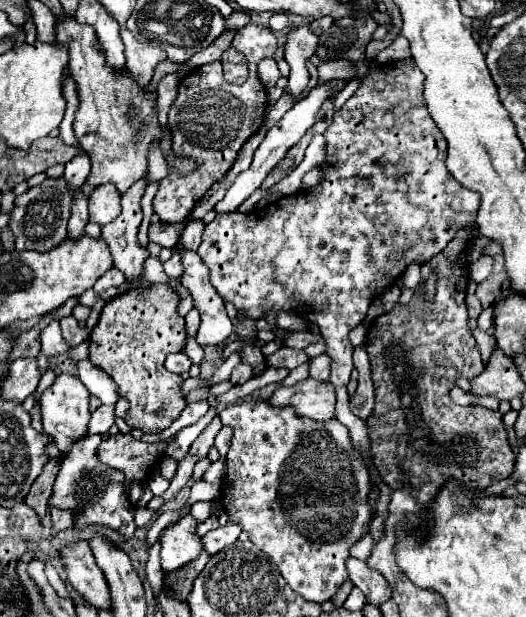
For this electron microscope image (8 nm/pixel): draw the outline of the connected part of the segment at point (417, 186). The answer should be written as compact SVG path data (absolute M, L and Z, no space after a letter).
M407 58L407 60L401 60L401 62L391 62L391 64L385 64L383 68L379 70L373 70L363 82L361 86L357 88L357 92L343 104L343 108L339 112L335 112L335 118L333 118L333 124L325 130L325 138L327 138L327 158L323 162L323 182L321 182L321 190L299 190L291 196L283 196L279 200L275 200L273 204L265 206L263 210L255 210L255 212L249 212L249 214L239 214L235 212L233 216L215 216L213 222L209 222L205 226L205 232L203 232L203 242L197 250L197 254L203 258L205 266L209 268L211 272L211 284L213 288L219 292L219 296L227 302L231 302L237 310L241 310L243 316L251 318L251 320L257 320L257 318L265 318L269 312L275 312L275 314L281 314L281 312L289 312L289 314L299 314L305 322L309 324L319 324L319 332L321 336L325 338L325 344L327 344L327 354L331 356L331 376L329 376L329 382L335 386L335 394L337 394L337 406L335 406L335 418L345 424L349 428L349 434L351 434L351 440L353 440L353 446L361 452L363 460L367 462L367 468L369 468L369 474L371 474L371 480L375 482L375 486L379 488L379 500L375 504L375 516L373 516L373 522L371 522L371 528L369 528L369 534L373 536L373 544L377 544L379 536L385 534L385 516L389 516L389 496L393 494L393 490L381 480L381 476L377 474L375 470L375 464L373 464L373 452L371 452L371 444L369 444L369 430L365 428L365 422L361 418L357 418L351 410L349 410L349 394L347 394L347 382L349 382L349 374L353 370L353 344L349 342L349 332L361 324L367 316L367 310L373 302L373 298L377 298L385 288L387 288L387 266L389 266L389 278L395 278L399 274L399 266L401 266L401 272L413 262L413 260L419 260L419 262L427 262L431 260L435 254L439 254L455 236L455 232L467 224L471 224L475 218L477 218L477 204L481 202L481 198L477 196L477 192L473 190L467 190L465 186L457 184L457 180L453 180L451 172L447 170L445 166L445 160L447 160L447 144L445 144L445 138L441 134L441 130L437 128L437 124L433 122L433 118L429 116L427 112L427 106L425 106L425 98L423 98L423 72L417 68L415 60L413 58Z

